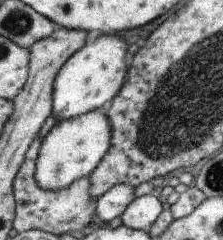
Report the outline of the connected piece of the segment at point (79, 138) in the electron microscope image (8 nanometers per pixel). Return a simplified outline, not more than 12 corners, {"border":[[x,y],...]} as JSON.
{"border":[[106,108],[57,122],[42,142],[37,183],[71,187],[111,149]]}

